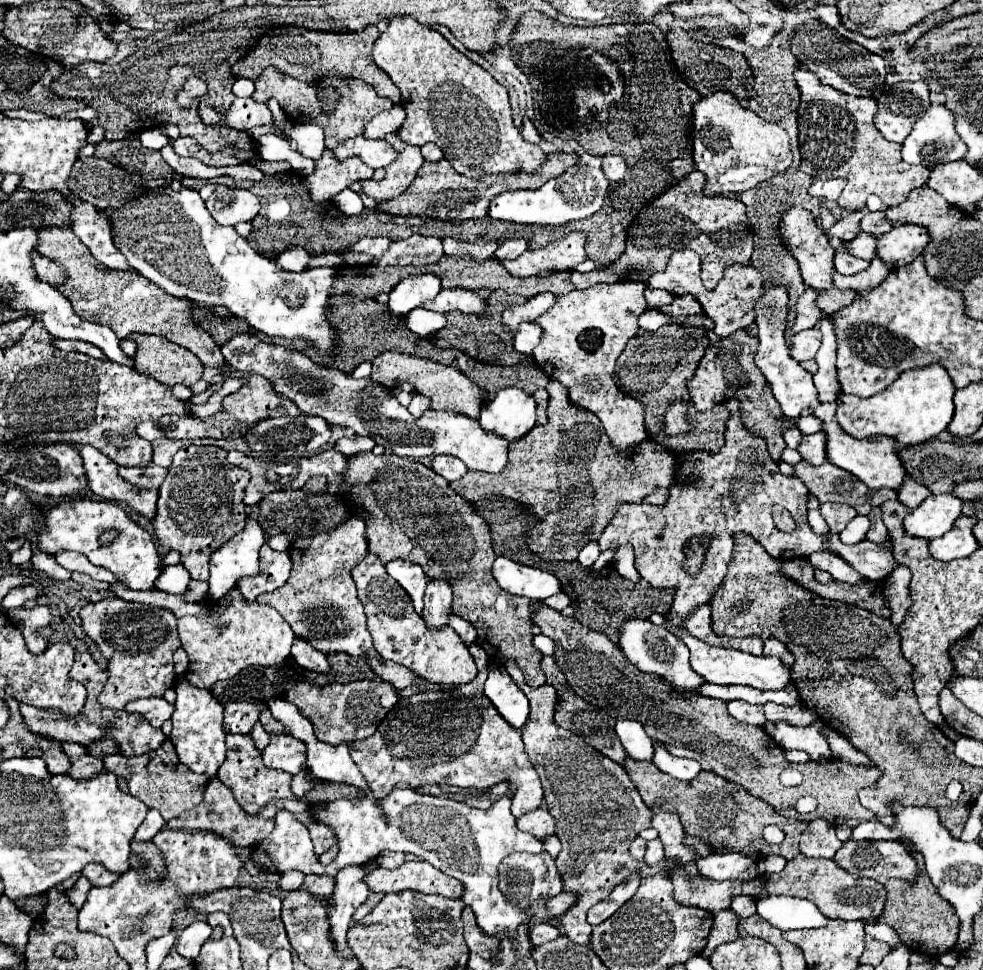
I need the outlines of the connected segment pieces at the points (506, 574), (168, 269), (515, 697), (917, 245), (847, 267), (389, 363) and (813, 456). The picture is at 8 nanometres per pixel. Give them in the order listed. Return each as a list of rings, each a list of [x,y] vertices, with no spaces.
[[[498,556],[494,560],[494,578],[502,590],[526,596],[532,602],[542,602],[560,592],[560,580],[552,572],[512,562],[506,556]]]
[[[170,186],[154,188],[138,198],[132,198],[112,212],[110,222],[114,246],[126,256],[128,264],[168,294],[188,298],[198,306],[224,306],[238,318],[244,318],[256,330],[280,338],[300,338],[322,356],[332,356],[336,352],[338,332],[330,324],[332,308],[328,304],[336,268],[320,266],[302,272],[278,268],[270,258],[254,252],[254,248],[250,248],[250,244],[238,236],[234,228],[218,224],[206,210],[200,194],[184,186],[178,192]]]
[[[492,666],[488,672],[488,680],[484,684],[484,694],[496,706],[496,710],[510,722],[512,726],[522,728],[528,718],[528,702],[526,696],[518,690],[510,674],[504,666]]]
[[[914,224],[894,226],[888,234],[882,234],[878,238],[878,258],[898,268],[918,258],[928,242],[930,236],[924,226],[914,226]]]
[[[840,242],[840,246],[834,250],[836,252],[836,258],[834,258],[834,266],[840,274],[856,274],[856,272],[862,272],[870,266],[868,260],[860,260],[860,258],[854,258],[850,252],[848,252],[848,242]]]
[[[384,352],[372,360],[372,376],[370,378],[390,390],[400,386],[402,382],[410,382],[410,384],[414,384],[416,392],[420,392],[432,400],[434,410],[456,412],[456,414],[466,414],[470,418],[478,418],[480,408],[482,408],[480,390],[478,390],[478,386],[474,386],[474,382],[470,382],[458,368],[444,366],[444,364],[438,364],[432,360],[408,356],[402,352]]]
[[[816,432],[816,434],[810,434],[810,436],[804,436],[802,438],[802,444],[798,446],[798,452],[804,456],[806,462],[818,466],[818,464],[824,464],[828,458],[826,458],[826,432]]]

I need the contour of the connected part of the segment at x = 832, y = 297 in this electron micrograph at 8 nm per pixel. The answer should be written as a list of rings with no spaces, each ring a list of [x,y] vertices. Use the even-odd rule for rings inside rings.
[[[830,288],[830,290],[822,290],[822,292],[818,292],[818,300],[816,300],[816,304],[818,304],[818,308],[820,308],[826,316],[830,316],[830,314],[838,312],[840,308],[844,308],[846,304],[854,302],[856,296],[858,296],[856,290]]]

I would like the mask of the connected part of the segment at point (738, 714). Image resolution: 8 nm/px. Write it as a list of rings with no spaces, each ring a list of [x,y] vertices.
[[[732,700],[726,706],[728,706],[728,712],[740,722],[746,722],[752,726],[764,726],[764,722],[766,722],[762,706],[752,706],[744,700]]]

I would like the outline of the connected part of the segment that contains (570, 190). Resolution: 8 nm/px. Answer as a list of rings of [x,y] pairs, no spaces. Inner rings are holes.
[[[574,164],[570,170],[564,174],[548,180],[544,186],[536,190],[510,190],[498,194],[490,202],[490,218],[496,220],[508,220],[508,222],[518,222],[518,224],[568,224],[572,220],[584,220],[592,214],[596,214],[604,198],[608,194],[608,178],[602,174],[602,168],[590,168],[590,166],[580,166]]]

